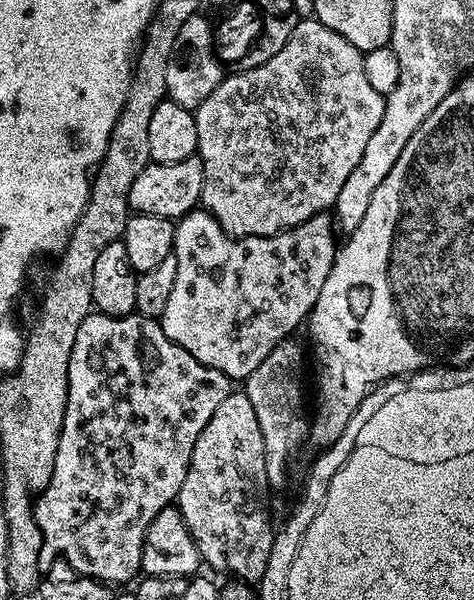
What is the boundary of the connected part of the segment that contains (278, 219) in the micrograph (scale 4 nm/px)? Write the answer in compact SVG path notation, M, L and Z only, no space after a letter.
M316 18L298 19L291 38L287 38L287 46L275 54L275 58L269 58L261 66L253 67L249 71L239 70L235 75L224 77L222 82L204 99L203 103L194 111L197 126L197 154L203 161L204 186L200 201L210 212L210 215L217 218L224 229L231 236L274 236L277 232L283 232L288 228L294 228L304 220L312 216L332 209L339 198L339 190L343 190L343 182L351 175L351 170L359 166L359 158L363 158L363 150L367 150L367 142L371 134L379 126L385 109L385 97L379 94L379 90L371 87L367 82L367 74L363 70L365 57L347 38L335 34L335 30L327 30Z

